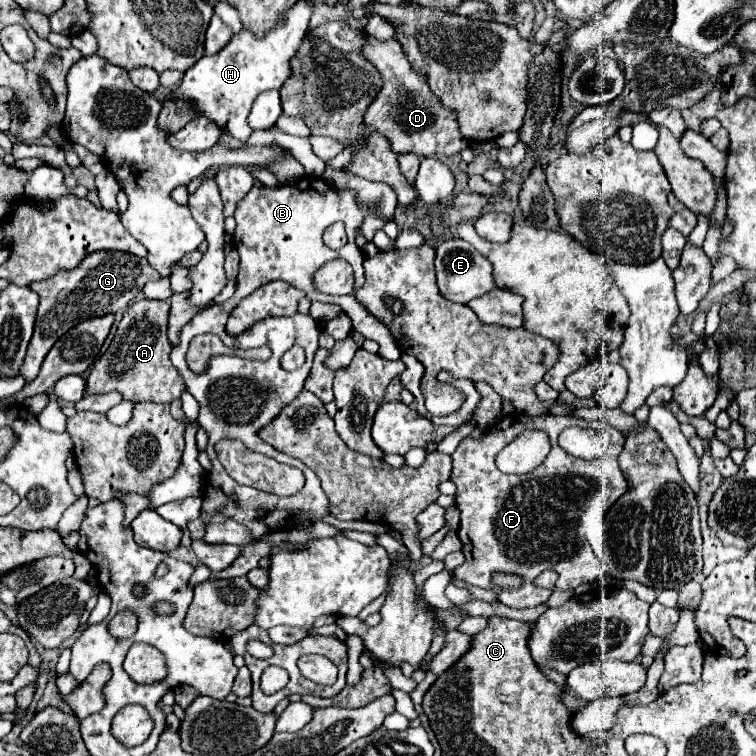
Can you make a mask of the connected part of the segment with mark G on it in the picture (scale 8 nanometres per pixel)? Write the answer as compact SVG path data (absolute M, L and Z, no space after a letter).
M98 250L88 254L88 258L84 258L84 262L76 266L76 270L60 270L52 278L34 282L30 290L34 290L40 296L40 306L36 316L36 330L30 340L28 354L20 374L28 382L32 382L40 372L44 356L50 352L50 348L62 334L66 334L72 326L76 326L82 320L114 314L120 308L126 308L148 280L158 278L160 274L156 274L156 270L144 258L118 250Z

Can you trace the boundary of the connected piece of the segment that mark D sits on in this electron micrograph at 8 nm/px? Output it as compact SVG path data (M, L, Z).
M364 34L364 46L360 54L368 62L372 62L372 66L376 66L382 78L380 94L372 100L372 104L364 112L362 124L368 128L368 132L382 134L390 142L392 152L396 154L412 152L418 156L450 156L468 148L468 142L462 138L458 130L454 110L442 106L440 98L432 94L424 74L412 70L396 38L376 40L374 36Z

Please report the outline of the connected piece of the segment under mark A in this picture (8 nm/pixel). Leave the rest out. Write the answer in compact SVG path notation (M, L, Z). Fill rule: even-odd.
M138 300L130 304L130 308L124 312L122 322L118 324L110 348L94 364L90 376L86 378L86 394L106 394L118 390L124 400L156 404L170 404L172 400L180 398L186 386L178 370L170 362L172 346L166 336L168 314L170 304L166 300Z

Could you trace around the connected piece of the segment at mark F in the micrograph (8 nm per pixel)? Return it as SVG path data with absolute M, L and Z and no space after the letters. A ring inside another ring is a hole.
M508 414L504 416L500 422L496 422L488 432L484 432L480 438L462 438L462 442L458 444L456 452L452 454L452 474L450 480L456 484L456 506L462 512L462 524L458 528L460 540L462 540L462 552L464 552L464 562L452 570L452 576L458 580L464 580L470 586L480 586L480 588L488 588L488 590L496 590L500 596L500 602L510 606L510 608L528 608L528 606L538 606L544 604L550 598L550 590L544 588L536 588L532 584L532 580L542 574L544 570L554 570L558 572L558 580L556 580L556 588L558 590L572 590L580 584L586 582L594 582L598 580L602 574L606 574L604 562L596 556L596 560L590 560L590 552L594 554L592 546L590 546L590 534L592 530L596 530L596 526L602 526L602 520L606 516L606 512L610 510L610 506L626 492L626 478L618 466L618 454L624 448L626 438L622 436L620 430L602 424L602 422L590 422L590 420L582 420L582 418L574 418L574 416L552 416L552 414L542 414L542 416L528 416L528 414ZM568 426L588 426L588 428L608 428L612 430L612 442L610 442L610 452L608 458L598 458L598 460L582 460L576 458L572 454L566 454L560 446L558 446L558 436L562 430L566 430ZM524 430L544 430L550 436L550 444L552 450L546 456L544 464L536 466L532 472L522 474L522 476L514 476L514 474L504 474L496 468L494 458L496 454L510 444L520 432ZM494 572L506 572L506 574L514 574L520 576L524 582L520 588L516 590L502 590L496 588L492 584L492 574Z

